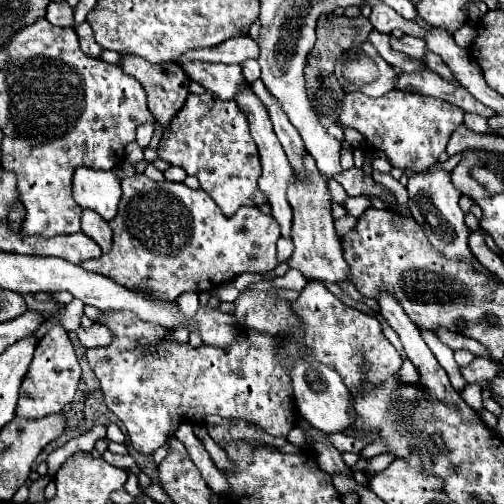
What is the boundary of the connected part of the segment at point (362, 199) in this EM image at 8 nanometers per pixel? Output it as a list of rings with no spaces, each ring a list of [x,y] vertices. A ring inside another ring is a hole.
[[[357,196],[357,198],[347,198],[345,200],[345,208],[347,208],[347,212],[351,214],[351,216],[361,216],[369,206],[371,206],[371,196]]]

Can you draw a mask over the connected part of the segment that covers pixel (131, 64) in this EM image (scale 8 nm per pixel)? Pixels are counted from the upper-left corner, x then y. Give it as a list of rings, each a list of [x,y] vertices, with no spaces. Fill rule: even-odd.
[[[123,56],[121,68],[143,84],[143,88],[147,92],[147,100],[149,100],[149,110],[155,116],[155,122],[163,128],[163,132],[167,132],[173,116],[183,108],[185,98],[189,96],[189,78],[187,78],[187,74],[183,74],[183,68],[175,62],[151,64],[139,56]]]

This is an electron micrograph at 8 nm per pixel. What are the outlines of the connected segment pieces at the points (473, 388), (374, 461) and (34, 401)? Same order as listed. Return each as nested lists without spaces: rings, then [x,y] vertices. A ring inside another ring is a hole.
[[[477,383],[466,384],[460,393],[461,398],[474,411],[481,411],[483,407],[482,388]]]
[[[389,452],[374,456],[369,459],[368,466],[365,468],[365,473],[383,471],[395,459],[395,455]]]
[[[55,320],[51,330],[37,344],[33,362],[23,378],[19,402],[17,402],[17,416],[43,418],[43,416],[61,412],[69,402],[73,402],[79,378],[81,378],[81,366],[77,362],[75,348],[67,336],[67,330],[63,330],[63,326],[59,326],[59,322]]]

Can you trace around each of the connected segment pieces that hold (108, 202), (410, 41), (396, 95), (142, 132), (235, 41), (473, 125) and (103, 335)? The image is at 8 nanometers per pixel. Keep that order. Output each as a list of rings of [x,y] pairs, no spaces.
[[[77,168],[73,174],[73,198],[81,208],[95,210],[103,220],[117,214],[121,198],[121,178],[115,172]]]
[[[403,36],[401,40],[397,38],[391,38],[391,46],[403,54],[407,54],[409,58],[415,58],[415,60],[421,60],[425,58],[427,54],[427,44],[423,42],[423,38],[417,38],[417,36]]]
[[[391,90],[379,98],[369,98],[363,92],[347,92],[339,120],[345,126],[359,130],[373,152],[383,150],[391,166],[413,172],[423,172],[437,164],[451,132],[463,122],[461,108],[439,98],[399,90]]]
[[[153,122],[141,124],[141,126],[137,128],[137,144],[143,146],[143,148],[147,148],[149,142],[151,142],[151,138],[153,138],[153,132],[155,132],[155,124],[153,124]]]
[[[249,36],[231,38],[219,46],[211,46],[207,50],[189,50],[183,54],[183,58],[177,58],[179,64],[187,60],[205,60],[205,62],[223,62],[223,64],[241,64],[249,58],[257,58],[259,48],[257,42]]]
[[[465,112],[464,123],[468,128],[477,133],[487,133],[489,130],[487,118],[477,114]]]
[[[95,322],[89,330],[79,328],[79,330],[77,330],[77,336],[79,336],[79,340],[81,340],[81,344],[83,344],[85,348],[107,346],[107,344],[111,342],[111,338],[113,338],[111,330],[105,328],[105,326],[101,326],[101,324],[97,324],[97,322]]]

